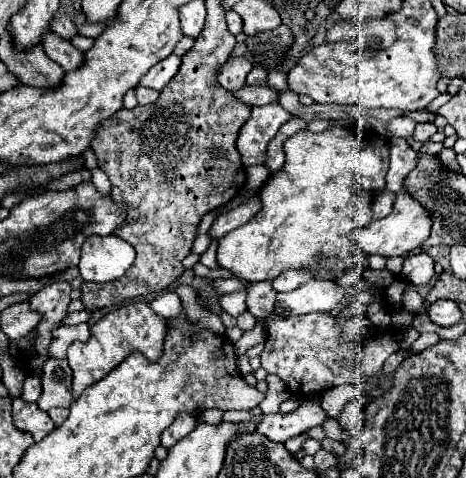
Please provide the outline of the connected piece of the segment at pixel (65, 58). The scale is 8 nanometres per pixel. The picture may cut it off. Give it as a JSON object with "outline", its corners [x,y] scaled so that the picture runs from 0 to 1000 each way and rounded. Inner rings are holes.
{"outline":[[[103,65],[99,73],[90,73],[90,98],[99,107],[99,115],[120,128],[137,149],[155,149],[172,136],[180,111],[167,107],[150,86],[120,77],[120,69]]]}

